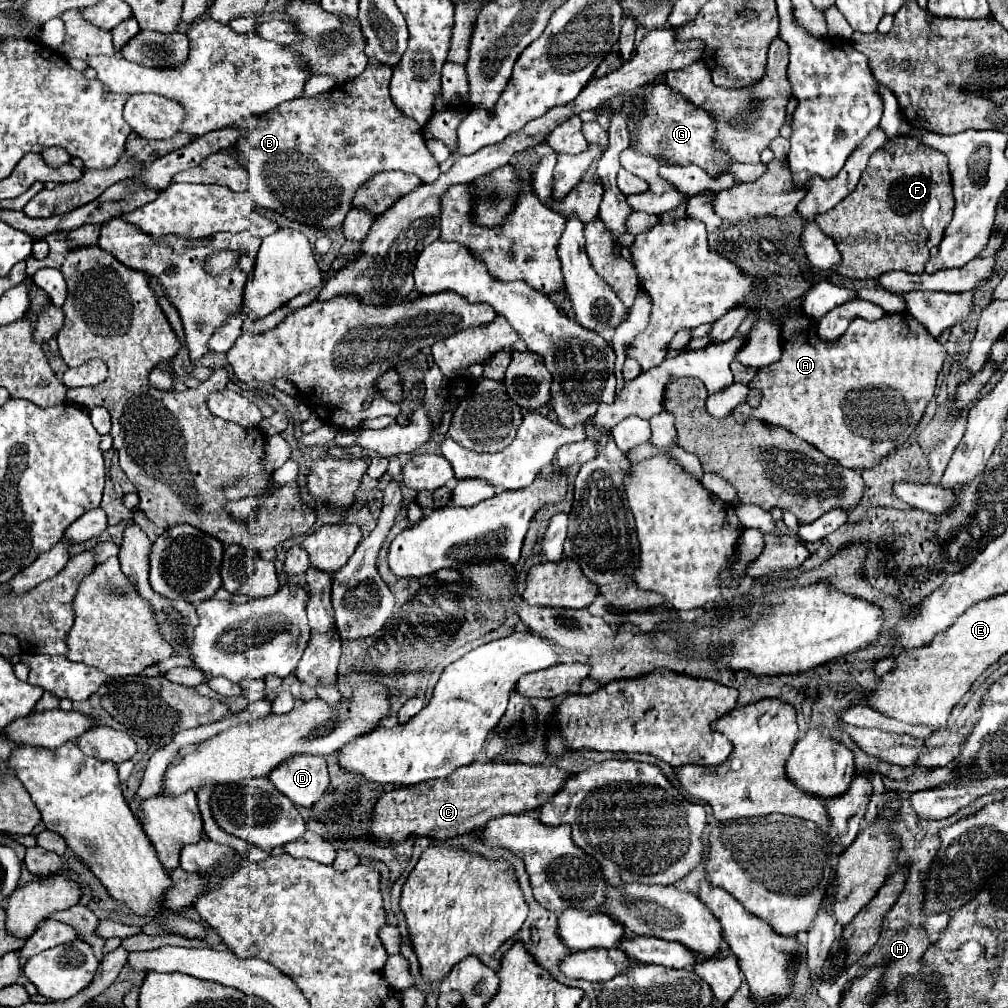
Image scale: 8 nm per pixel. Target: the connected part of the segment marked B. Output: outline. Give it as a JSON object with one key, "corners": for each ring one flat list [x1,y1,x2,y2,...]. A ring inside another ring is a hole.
{"corners":[[369,60,361,76,337,84,329,92,295,98,263,116,249,116,233,124,235,128,251,128,251,132,237,142,237,158,247,166,249,192,255,204,289,220,331,232,343,224,355,192,379,172,401,170,417,174,421,182,435,182,441,170,423,140,423,128,393,104,389,82,391,66,381,64,379,60]]}

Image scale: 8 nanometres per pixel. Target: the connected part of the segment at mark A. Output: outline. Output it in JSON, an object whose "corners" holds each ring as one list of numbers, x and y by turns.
{"corners":[[791,312,781,324,783,354,769,366,759,368,749,388,761,392,759,406,741,404,733,418,737,424,747,420,761,420,779,426,815,446,821,454,837,460,845,468,873,468,897,446,911,436,929,400,935,394,935,380,945,362,945,348,907,312,887,314,883,320,867,322,853,320,843,336,837,340,821,340,817,336,817,322]]}

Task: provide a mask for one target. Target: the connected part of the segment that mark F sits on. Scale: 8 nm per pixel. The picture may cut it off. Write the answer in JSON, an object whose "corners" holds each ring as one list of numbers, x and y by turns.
{"corners":[[895,136,889,138,883,148,873,152,857,188,845,196,835,208,815,216,819,228,831,236,841,252,839,264,831,270,843,278,853,280,875,280,885,272,903,270,909,274,921,274,925,262,929,260,929,250,939,246,943,230,953,216,953,186,951,174,947,168,947,156,931,146,919,144,913,136]]}

